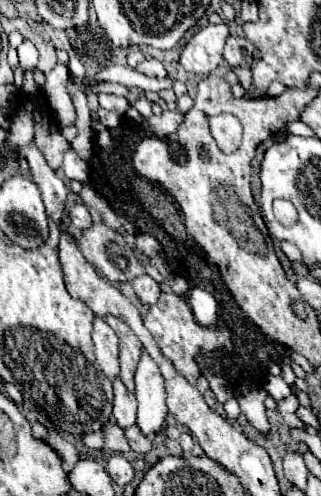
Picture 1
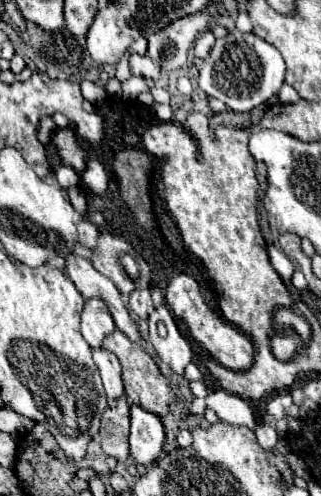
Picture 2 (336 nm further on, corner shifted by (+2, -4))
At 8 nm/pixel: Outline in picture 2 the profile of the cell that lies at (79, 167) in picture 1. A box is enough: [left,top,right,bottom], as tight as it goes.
[55,165,79,189]

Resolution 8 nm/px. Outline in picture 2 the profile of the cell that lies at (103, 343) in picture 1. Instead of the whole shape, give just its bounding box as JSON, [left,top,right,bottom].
[81,299,115,347]

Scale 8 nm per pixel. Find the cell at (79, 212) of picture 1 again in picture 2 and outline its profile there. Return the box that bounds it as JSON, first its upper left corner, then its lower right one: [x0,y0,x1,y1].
[77,219,99,249]

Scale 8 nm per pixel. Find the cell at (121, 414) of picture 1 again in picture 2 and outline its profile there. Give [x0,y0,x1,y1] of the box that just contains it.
[93,347,125,399]

